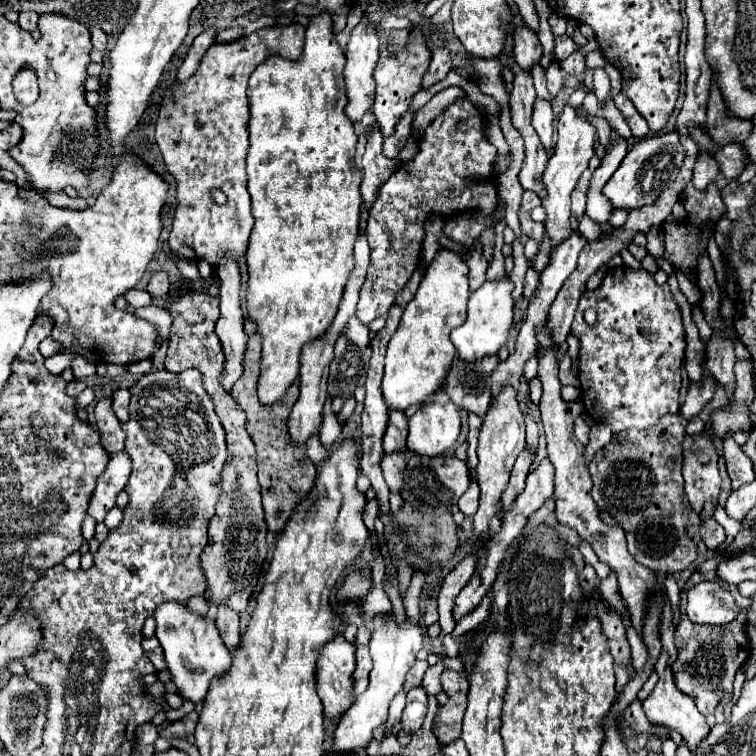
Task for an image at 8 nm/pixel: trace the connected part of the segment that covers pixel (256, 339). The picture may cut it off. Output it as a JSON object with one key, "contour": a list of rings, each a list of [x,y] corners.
{"contour":[[[254,333],[248,341],[248,349],[246,349],[246,357],[244,357],[244,375],[234,383],[232,389],[232,397],[236,399],[236,403],[246,411],[248,415],[248,423],[246,429],[252,435],[256,449],[258,449],[258,481],[262,485],[262,505],[266,511],[266,523],[270,531],[282,531],[286,521],[290,519],[292,511],[296,509],[296,505],[300,503],[300,499],[310,493],[314,479],[316,479],[316,467],[312,465],[312,461],[306,455],[304,447],[296,447],[290,441],[288,435],[288,415],[298,399],[298,387],[300,387],[300,379],[296,379],[290,389],[286,391],[286,395],[282,397],[282,401],[274,403],[274,405],[262,405],[258,395],[256,395],[256,383],[260,377],[260,347],[262,339],[258,333]]]}

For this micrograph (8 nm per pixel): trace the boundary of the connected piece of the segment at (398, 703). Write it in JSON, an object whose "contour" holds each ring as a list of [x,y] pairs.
{"contour":[[[400,691],[400,693],[396,695],[396,699],[392,699],[392,703],[390,703],[390,715],[388,715],[386,733],[390,733],[390,727],[400,719],[404,705],[406,705],[406,693],[404,693],[404,691]]]}

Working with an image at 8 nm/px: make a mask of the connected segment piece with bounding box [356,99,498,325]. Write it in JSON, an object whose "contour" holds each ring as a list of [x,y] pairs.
{"contour":[[[456,99],[430,123],[420,141],[418,155],[410,163],[398,167],[398,171],[380,187],[366,227],[372,259],[356,309],[356,317],[364,325],[388,313],[398,291],[412,277],[418,265],[424,221],[430,213],[440,213],[444,219],[466,209],[480,211],[486,217],[494,213],[498,203],[492,181],[496,153],[496,147],[484,135],[484,117],[470,101]]]}

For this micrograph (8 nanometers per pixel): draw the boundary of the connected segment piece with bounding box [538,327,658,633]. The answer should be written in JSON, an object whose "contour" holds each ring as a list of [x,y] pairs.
{"contour":[[[546,327],[540,329],[538,343],[542,347],[546,347],[546,351],[542,351],[542,355],[540,355],[540,365],[538,365],[538,375],[540,375],[542,387],[544,387],[542,401],[540,401],[540,413],[542,413],[544,431],[546,431],[548,459],[552,461],[554,471],[556,471],[556,487],[554,487],[556,519],[560,525],[576,529],[580,533],[580,537],[592,545],[598,559],[612,567],[616,581],[618,581],[618,587],[620,587],[620,595],[624,595],[624,601],[628,605],[632,627],[640,633],[642,623],[644,623],[644,615],[646,615],[648,593],[658,585],[656,575],[652,571],[648,571],[648,567],[636,563],[636,559],[628,553],[626,543],[624,543],[624,529],[620,525],[608,525],[600,519],[600,509],[596,507],[596,503],[590,495],[592,479],[590,479],[590,473],[588,473],[588,467],[584,461],[584,445],[574,435],[574,419],[584,411],[582,403],[580,401],[568,403],[560,397],[562,385],[558,381],[558,365],[556,365],[558,349],[552,345],[552,339],[548,339]]]}

